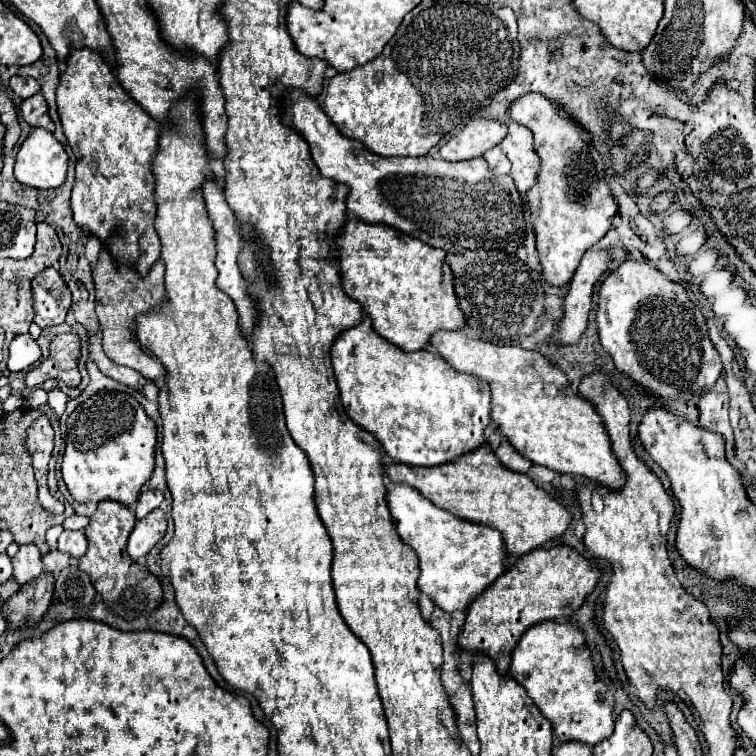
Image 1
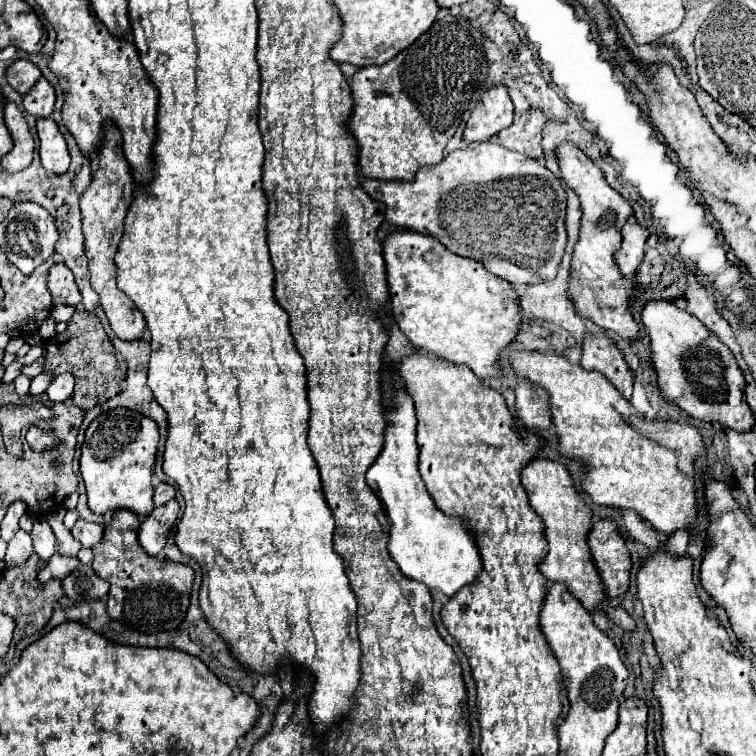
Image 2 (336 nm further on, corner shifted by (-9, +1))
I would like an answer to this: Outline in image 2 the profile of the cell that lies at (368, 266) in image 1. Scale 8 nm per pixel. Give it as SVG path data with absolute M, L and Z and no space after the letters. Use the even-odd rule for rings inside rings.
M402 231L390 235L384 241L384 263L390 287L392 317L412 345L416 345L424 353L434 353L454 365L470 367L478 379L500 375L500 353L516 339L522 321L518 293L506 279L486 271L480 261L460 257L448 251L438 239L422 235L418 231Z

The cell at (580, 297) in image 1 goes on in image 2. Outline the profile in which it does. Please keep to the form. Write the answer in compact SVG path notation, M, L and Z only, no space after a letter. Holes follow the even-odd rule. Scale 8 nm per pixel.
M626 223L622 227L622 247L616 253L616 263L622 275L634 273L644 259L644 245L650 237L650 231L638 223Z

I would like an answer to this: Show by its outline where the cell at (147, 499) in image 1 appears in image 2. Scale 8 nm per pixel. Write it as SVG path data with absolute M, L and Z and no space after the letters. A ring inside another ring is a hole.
M160 483L158 487L156 487L156 491L154 491L154 505L164 505L164 503L168 503L170 499L174 499L174 487L172 485L168 485L168 483Z

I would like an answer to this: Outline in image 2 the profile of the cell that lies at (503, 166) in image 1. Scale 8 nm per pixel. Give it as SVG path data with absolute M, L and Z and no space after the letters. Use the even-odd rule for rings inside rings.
M530 107L510 127L506 127L498 133L500 145L508 147L512 151L524 153L532 159L540 159L544 155L544 149L540 145L542 131L548 121L550 119L544 115L542 109Z

